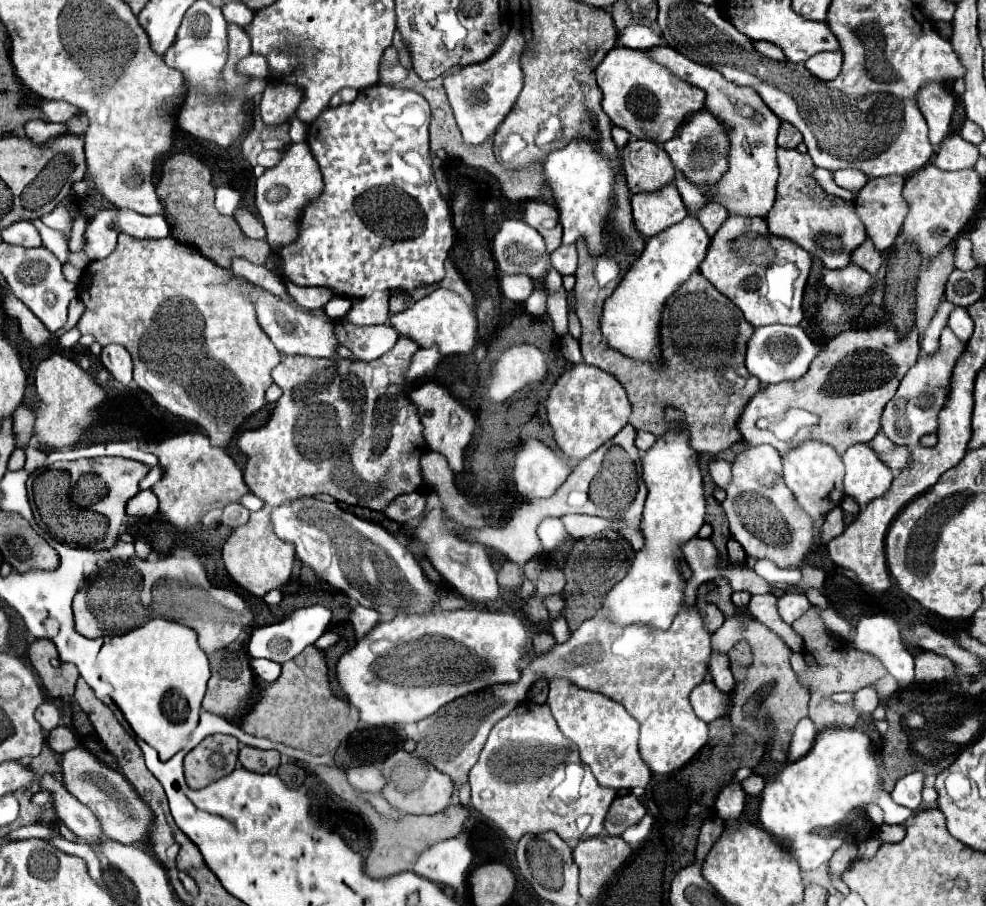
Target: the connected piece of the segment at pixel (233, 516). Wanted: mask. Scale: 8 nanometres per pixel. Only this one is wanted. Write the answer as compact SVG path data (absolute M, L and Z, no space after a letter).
M230 503L228 507L224 507L222 523L230 525L230 527L238 527L238 525L244 525L248 521L248 515L250 515L250 511L244 505Z

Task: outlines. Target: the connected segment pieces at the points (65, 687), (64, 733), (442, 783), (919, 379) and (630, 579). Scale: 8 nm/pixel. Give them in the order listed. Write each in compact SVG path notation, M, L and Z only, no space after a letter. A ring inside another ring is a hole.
M38 639L30 645L28 657L32 667L36 669L48 697L70 697L74 695L74 687L78 681L78 669L70 663L62 663L56 651L56 645L50 639ZM54 651L54 657L52 657Z
M60 725L60 727L56 727L56 729L50 731L50 735L48 735L48 745L50 745L52 751L56 751L56 753L62 755L62 753L78 747L78 745L80 745L80 739L76 737L76 733L74 733L72 729Z
M396 751L382 763L382 775L386 779L386 785L382 789L384 799L392 807L396 807L400 813L412 813L412 815L432 815L440 813L450 805L450 797L454 793L452 779L448 775L440 773L436 767L426 763L424 759L416 757L414 753Z
M948 327L942 331L940 347L936 355L928 355L918 359L918 363L906 373L902 379L896 395L892 401L888 401L884 413L882 413L882 433L894 441L896 445L908 445L916 447L920 445L920 437L928 433L936 433L938 429L938 413L944 407L944 401L950 393L950 379L954 365L958 357L966 351L966 343L962 343Z
M668 431L642 457L648 497L642 515L644 547L636 553L628 575L606 593L602 607L610 623L650 625L666 631L684 605L684 577L680 575L682 545L698 535L704 525L706 503L698 453L688 445L686 431Z

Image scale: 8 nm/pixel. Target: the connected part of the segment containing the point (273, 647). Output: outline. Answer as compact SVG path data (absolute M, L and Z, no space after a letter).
M312 605L312 607L304 607L304 609L296 609L288 619L274 623L274 625L266 625L266 627L258 627L248 643L248 653L250 657L262 657L262 659L270 659L276 663L286 663L290 659L294 659L296 655L300 655L304 651L304 647L312 645L320 635L324 635L328 631L332 613L328 607L324 605Z

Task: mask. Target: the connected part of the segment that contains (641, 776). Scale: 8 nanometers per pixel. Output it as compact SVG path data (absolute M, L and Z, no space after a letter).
M552 679L546 703L560 731L578 745L582 763L592 769L600 785L612 789L648 785L652 773L638 751L638 721L624 709L624 705L602 693L580 689L568 679Z

